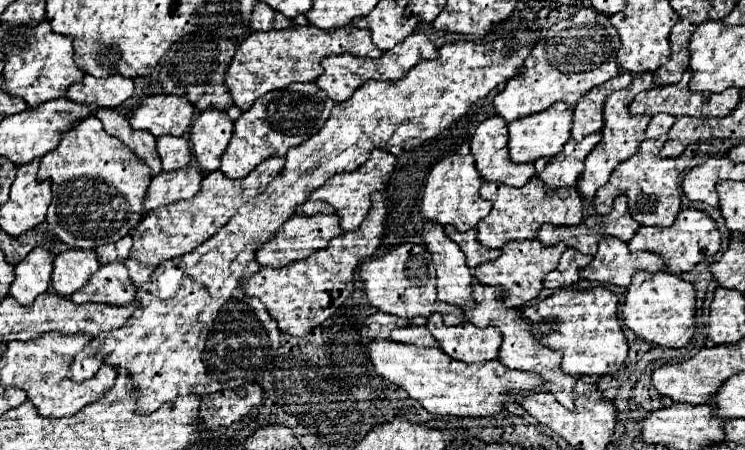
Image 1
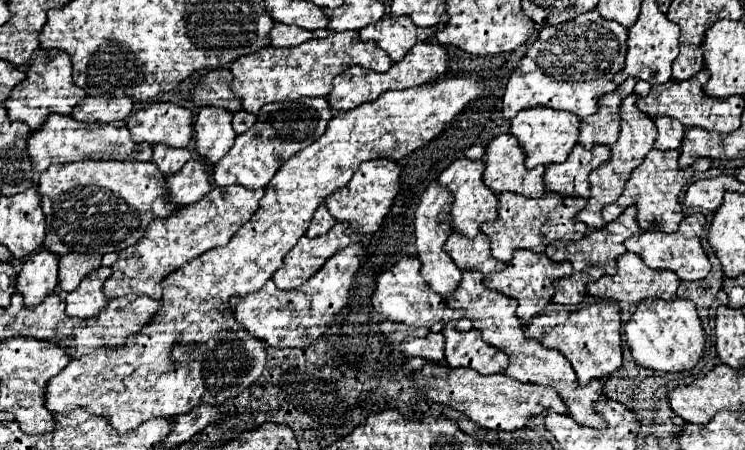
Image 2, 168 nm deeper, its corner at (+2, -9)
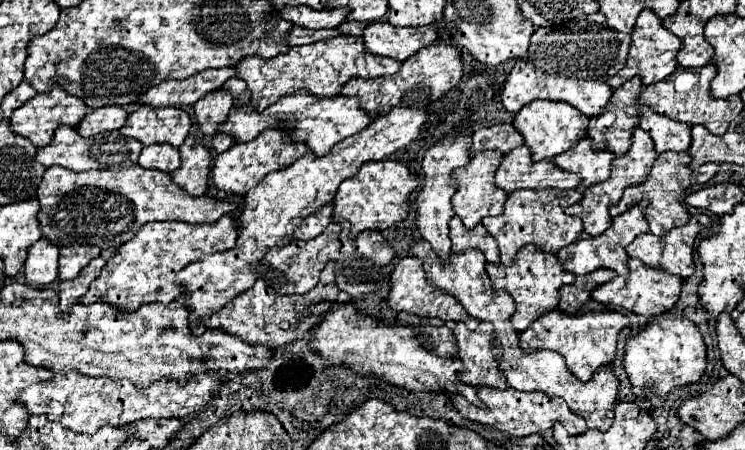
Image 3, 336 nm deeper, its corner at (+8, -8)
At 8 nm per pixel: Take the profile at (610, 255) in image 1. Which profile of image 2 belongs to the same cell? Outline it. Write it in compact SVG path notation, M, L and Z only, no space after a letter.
M625 253L623 257L619 257L617 265L619 265L617 275L613 275L613 277L605 275L605 277L597 279L595 283L589 283L587 293L593 295L593 297L601 297L605 301L625 301L625 303L637 305L637 303L641 303L643 299L649 299L649 297L671 301L675 297L675 293L677 293L679 283L681 283L681 279L673 271L655 271L655 269L649 269L633 253Z

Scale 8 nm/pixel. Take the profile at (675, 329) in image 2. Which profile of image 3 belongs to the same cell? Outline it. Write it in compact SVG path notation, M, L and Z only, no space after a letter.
M665 312L627 338L623 366L633 384L633 394L639 400L647 400L651 404L647 408L657 408L663 404L665 394L669 394L675 386L699 382L707 366L705 342L691 320Z

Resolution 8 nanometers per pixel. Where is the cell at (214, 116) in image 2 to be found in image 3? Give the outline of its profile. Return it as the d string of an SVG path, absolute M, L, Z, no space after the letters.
M213 90L205 94L193 106L197 122L199 122L199 130L205 136L213 138L223 126L223 122L227 120L227 114L231 112L231 108L233 108L233 96L229 96L229 92Z

